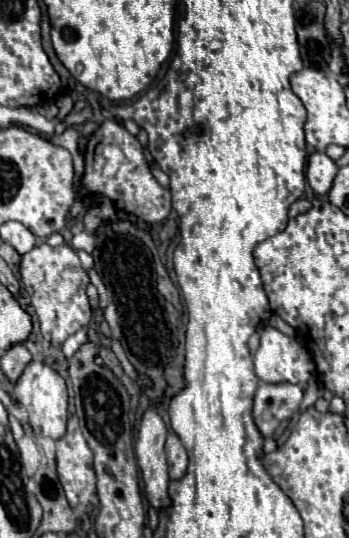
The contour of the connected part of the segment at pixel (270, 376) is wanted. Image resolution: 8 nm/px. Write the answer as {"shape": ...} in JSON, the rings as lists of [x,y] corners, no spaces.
{"shape":[[[264,324],[258,328],[260,346],[254,354],[254,372],[268,384],[306,384],[312,376],[314,364],[306,348],[284,336],[280,330]]]}

